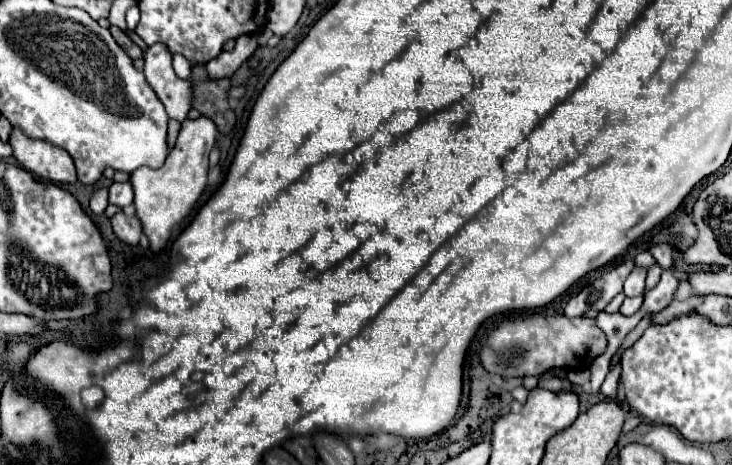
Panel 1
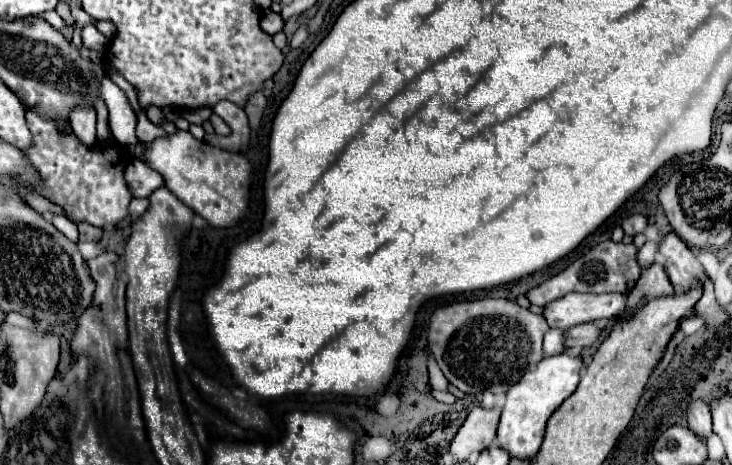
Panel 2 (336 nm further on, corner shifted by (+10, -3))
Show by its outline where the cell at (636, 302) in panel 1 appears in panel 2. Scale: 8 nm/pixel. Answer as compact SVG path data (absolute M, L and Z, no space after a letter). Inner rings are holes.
M572 292L552 304L544 306L544 320L550 328L566 330L576 324L592 322L598 318L614 318L626 306L626 296L620 294L582 294Z

